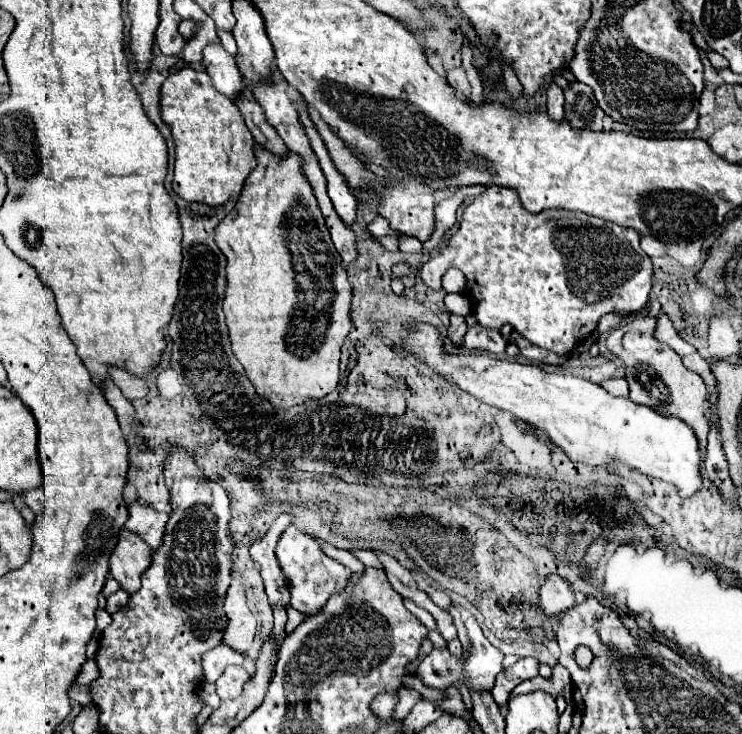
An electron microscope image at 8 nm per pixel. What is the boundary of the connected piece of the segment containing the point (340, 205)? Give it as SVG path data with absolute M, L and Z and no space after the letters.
M300 112L300 120L302 120L304 128L306 128L306 134L310 138L312 150L316 152L316 156L320 160L320 166L322 166L322 172L324 172L324 176L328 180L328 196L330 196L330 200L334 204L334 210L344 220L344 224L352 226L356 222L356 214L358 214L358 200L352 194L352 190L348 188L348 184L344 182L344 178L336 172L320 134L316 132L312 120L308 118L308 112Z

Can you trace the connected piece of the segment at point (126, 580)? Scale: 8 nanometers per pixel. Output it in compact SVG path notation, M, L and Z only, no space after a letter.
M122 528L118 544L110 556L112 578L116 578L128 594L134 594L142 586L140 576L150 566L150 556L152 548L148 548L148 544L144 544L134 532Z

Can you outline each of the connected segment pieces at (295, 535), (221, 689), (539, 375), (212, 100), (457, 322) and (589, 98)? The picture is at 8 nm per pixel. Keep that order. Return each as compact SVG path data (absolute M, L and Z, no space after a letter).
M288 526L282 532L278 546L276 546L276 556L278 556L278 564L280 564L282 572L290 580L290 594L292 594L290 604L292 604L292 608L296 608L302 614L318 612L332 594L340 592L346 586L346 582L352 574L342 564L328 558L320 550L320 544L310 534L298 530L296 526Z
M228 666L224 674L216 680L216 692L222 700L234 700L242 692L242 684L250 678L246 668L242 666Z
M414 324L414 332L404 338L406 350L420 356L434 372L458 384L474 398L508 410L520 420L540 428L558 444L572 462L588 466L624 464L644 476L670 482L678 488L678 496L688 498L700 490L702 454L696 434L684 420L664 416L630 398L616 398L602 386L572 376L546 374L538 366L520 364L518 360L492 356L448 356L442 350L442 340L430 324Z
M184 68L168 76L160 88L162 118L172 126L176 144L176 168L172 190L190 202L222 206L232 196L238 196L244 180L256 164L254 136L248 132L240 110L232 100L212 88L206 72Z
M452 314L450 316L450 326L448 326L448 338L452 340L452 346L454 348L460 348L462 346L464 334L466 334L466 320L462 316Z
M572 82L570 88L564 92L566 96L566 120L572 124L576 130L604 130L602 120L604 120L604 110L598 106L592 88L588 88L582 82Z

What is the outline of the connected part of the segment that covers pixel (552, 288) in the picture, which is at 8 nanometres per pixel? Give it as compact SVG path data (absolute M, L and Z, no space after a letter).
M492 184L464 210L460 228L446 248L422 264L420 276L426 286L440 290L442 276L448 268L462 270L466 278L464 294L472 298L476 320L484 328L500 330L508 324L530 344L562 356L584 344L598 328L604 314L618 312L628 316L644 310L652 288L652 262L638 246L638 240L640 234L636 230L582 212L548 210L530 214L520 204L520 196L516 196L512 188Z

